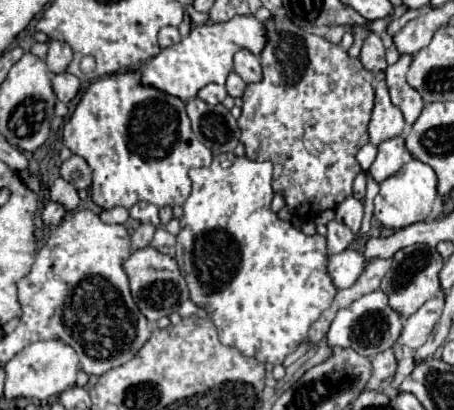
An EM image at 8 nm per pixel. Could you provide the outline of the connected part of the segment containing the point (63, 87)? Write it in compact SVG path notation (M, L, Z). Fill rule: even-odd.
M69 72L55 74L53 80L51 80L51 84L53 84L53 90L55 90L57 98L59 98L61 102L65 102L65 104L69 104L69 102L77 96L79 86L81 86L79 78L73 76L73 74L69 74Z

